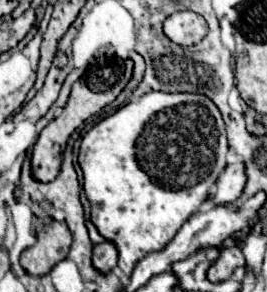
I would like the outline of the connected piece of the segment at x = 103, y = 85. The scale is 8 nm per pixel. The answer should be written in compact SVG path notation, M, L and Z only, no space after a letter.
M103 57L101 61L97 61L95 65L91 65L85 71L85 75L73 85L71 97L69 97L63 113L41 131L41 135L33 147L33 177L35 179L47 183L59 175L63 151L65 151L67 141L73 135L73 131L79 129L91 115L99 113L103 107L113 103L117 99L117 95L125 89L125 85L129 83L131 77L133 77L133 61L131 59L119 61L117 57Z

